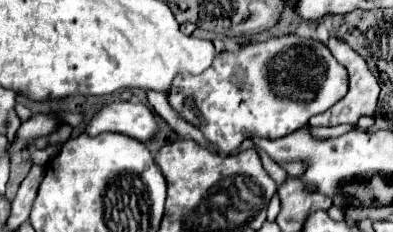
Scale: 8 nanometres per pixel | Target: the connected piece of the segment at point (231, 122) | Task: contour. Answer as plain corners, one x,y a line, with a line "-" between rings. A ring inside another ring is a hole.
284,35
284,37
268,39
264,43
244,45
238,53
224,51
216,55
214,63
202,75
196,75
196,77
180,75
174,81
174,89
168,95
168,101
178,113
182,113
182,117
186,117
194,127
198,127
204,133
204,137
220,151
220,155
230,155
244,139
252,135
266,137
266,139
280,139
288,133
302,129
304,125
308,125
310,117
328,111
334,103
338,103
346,95
346,91
348,91
346,67
336,61
336,57
330,53
326,45
322,45
316,39
-
180,89
184,93
192,91
194,101
202,111
202,119
196,119
194,113
190,113
184,107
182,103
184,93

